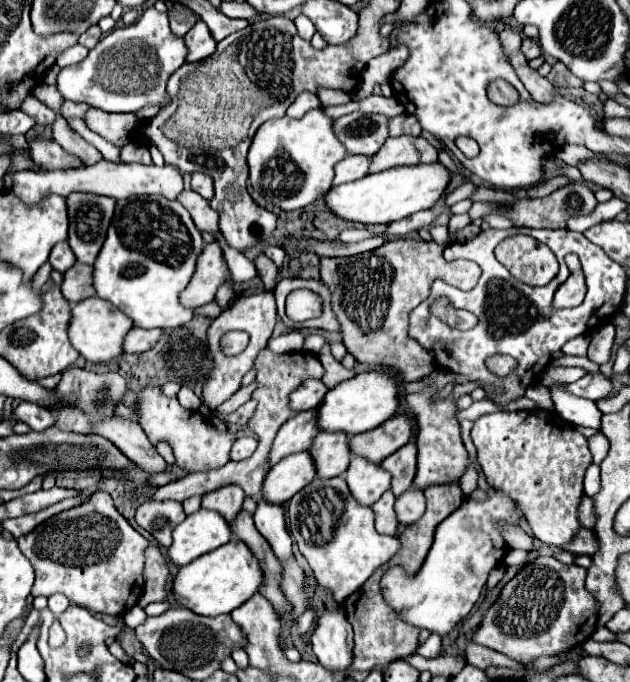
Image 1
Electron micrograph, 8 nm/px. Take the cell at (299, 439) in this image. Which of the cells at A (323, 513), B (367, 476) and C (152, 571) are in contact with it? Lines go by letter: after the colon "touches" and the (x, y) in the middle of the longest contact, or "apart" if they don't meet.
A: apart
B: apart
C: apart

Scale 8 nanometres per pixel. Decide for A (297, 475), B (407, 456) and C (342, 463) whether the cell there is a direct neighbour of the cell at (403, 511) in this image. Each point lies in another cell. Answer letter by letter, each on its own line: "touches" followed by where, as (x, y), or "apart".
A: apart
B: touches (404, 491)
C: apart

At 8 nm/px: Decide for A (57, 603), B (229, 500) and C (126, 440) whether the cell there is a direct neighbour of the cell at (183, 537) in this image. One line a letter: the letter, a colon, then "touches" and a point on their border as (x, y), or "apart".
A: apart
B: touches (217, 512)
C: apart

